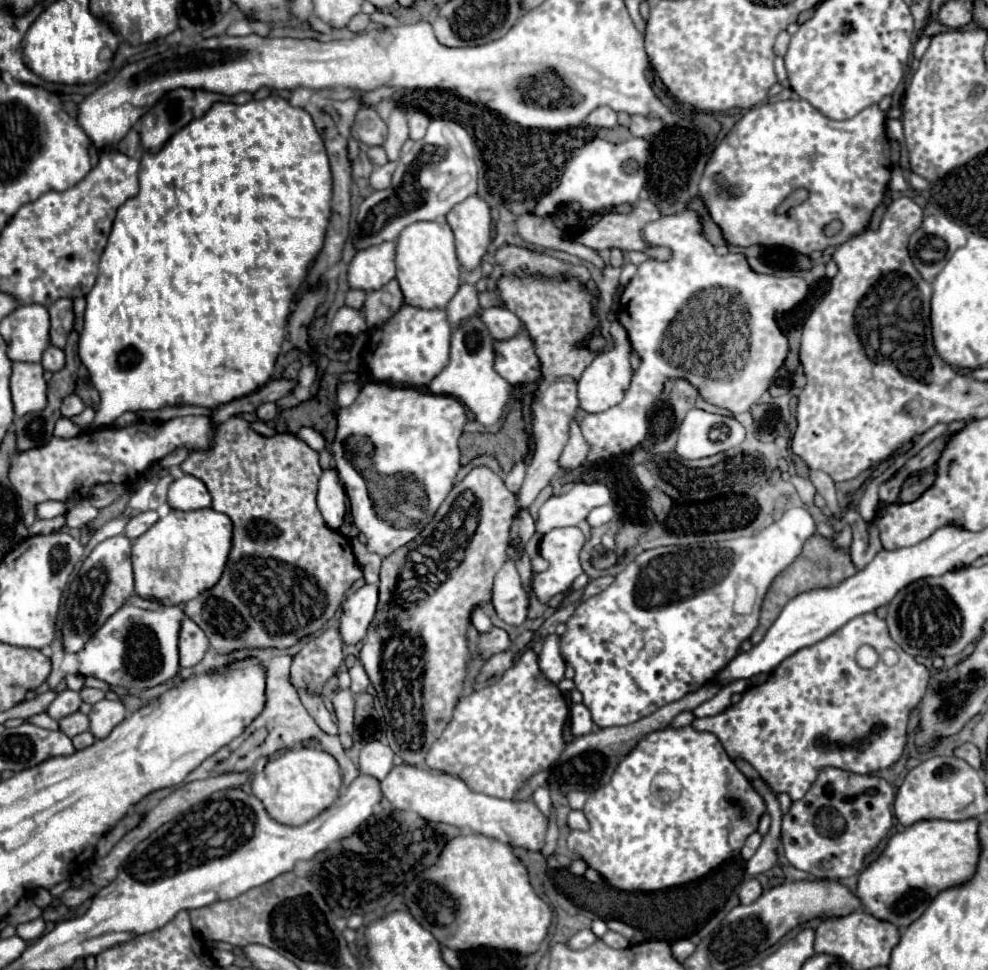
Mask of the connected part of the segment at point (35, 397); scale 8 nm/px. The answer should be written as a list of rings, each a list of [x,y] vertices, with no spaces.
[[[14,363],[12,365],[12,401],[18,417],[46,407],[46,381],[40,363]]]

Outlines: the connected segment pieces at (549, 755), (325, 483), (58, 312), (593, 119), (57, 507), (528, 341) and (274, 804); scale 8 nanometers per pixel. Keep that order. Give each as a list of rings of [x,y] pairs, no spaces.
[[[524,653],[522,667],[510,667],[502,675],[502,681],[496,681],[458,701],[452,721],[428,751],[426,763],[430,769],[438,769],[448,775],[460,777],[476,793],[484,793],[500,799],[512,799],[514,793],[534,773],[548,769],[560,757],[560,753],[566,747],[562,733],[564,727],[568,725],[568,715],[570,709],[560,689],[548,679],[544,679],[538,667],[538,659],[532,653]]]
[[[334,467],[326,469],[320,477],[318,485],[318,509],[326,521],[326,525],[334,531],[340,529],[346,515],[346,491],[338,479]]]
[[[58,299],[50,309],[50,319],[52,319],[52,327],[50,327],[50,339],[56,347],[64,349],[66,339],[72,331],[72,323],[74,323],[74,311],[72,311],[72,299]]]
[[[598,107],[588,115],[586,123],[592,127],[616,127],[616,111],[612,111],[610,107]]]
[[[44,501],[36,507],[36,515],[42,519],[52,519],[62,513],[62,503],[60,501]]]
[[[520,327],[520,335],[514,335],[512,339],[494,339],[494,353],[496,353],[494,371],[510,385],[526,385],[540,377],[540,359],[536,359],[534,343],[526,327]]]
[[[290,749],[282,753],[278,759],[268,761],[262,771],[258,771],[252,779],[252,793],[264,803],[266,811],[272,819],[284,825],[304,825],[330,807],[340,795],[342,773],[338,761],[322,751],[322,749]]]

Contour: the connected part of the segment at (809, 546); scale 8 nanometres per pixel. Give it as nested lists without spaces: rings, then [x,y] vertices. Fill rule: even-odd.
[[[812,535],[812,537],[806,541],[806,545],[804,545],[802,555],[800,555],[790,567],[786,567],[786,569],[774,579],[774,583],[770,585],[770,589],[768,589],[768,593],[766,593],[766,597],[764,597],[764,603],[762,603],[758,629],[756,629],[756,631],[752,633],[752,637],[750,637],[752,643],[756,645],[756,643],[764,637],[764,633],[766,633],[768,627],[776,621],[778,613],[782,611],[782,607],[784,607],[790,599],[794,599],[798,593],[804,593],[804,591],[810,591],[810,589],[816,589],[816,587],[834,587],[834,585],[838,585],[842,579],[846,579],[846,577],[850,577],[850,575],[854,575],[854,573],[856,573],[856,567],[854,567],[852,559],[850,559],[850,551],[848,551],[848,549],[838,549],[838,547],[834,545],[834,541],[828,539],[828,537]]]

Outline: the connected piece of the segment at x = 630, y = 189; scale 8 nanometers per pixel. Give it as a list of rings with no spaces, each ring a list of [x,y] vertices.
[[[632,137],[624,143],[592,139],[590,143],[580,147],[564,165],[558,185],[538,199],[538,203],[534,205],[534,215],[558,215],[564,205],[570,203],[580,203],[588,213],[608,213],[622,203],[636,203],[640,191],[646,185],[648,153],[650,145],[642,137]]]

